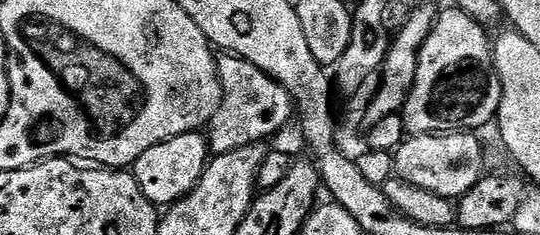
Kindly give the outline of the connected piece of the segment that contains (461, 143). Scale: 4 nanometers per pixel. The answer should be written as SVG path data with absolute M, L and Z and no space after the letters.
M473 131L469 132L447 132L445 134L410 134L406 141L399 146L398 152L393 153L394 170L397 179L408 182L412 186L420 186L420 190L432 190L432 194L440 194L444 198L457 201L476 182L482 179L484 169L482 169L482 144L477 140Z

